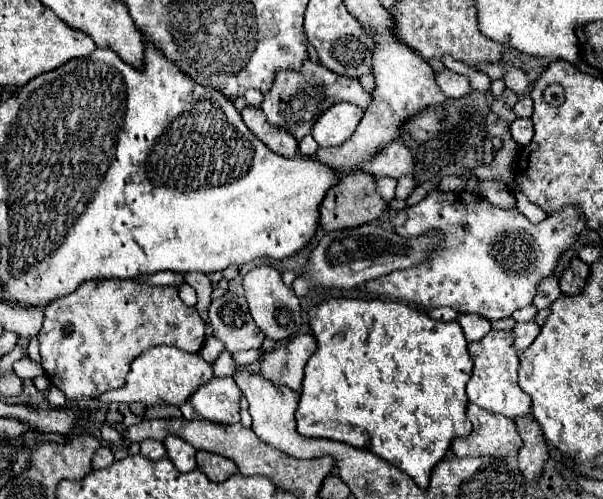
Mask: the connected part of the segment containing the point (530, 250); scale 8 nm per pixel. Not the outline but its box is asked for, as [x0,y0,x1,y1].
[361,190,585,320]

